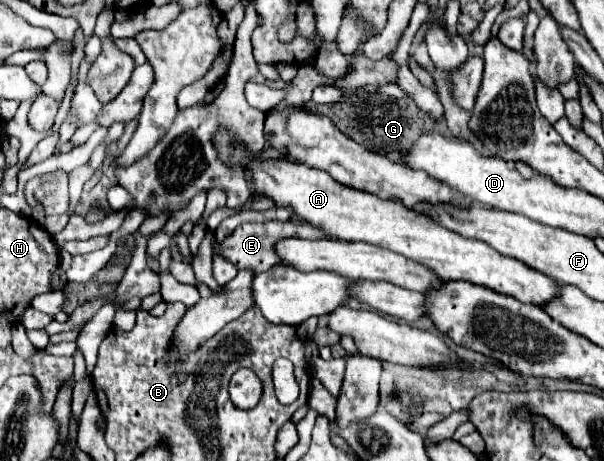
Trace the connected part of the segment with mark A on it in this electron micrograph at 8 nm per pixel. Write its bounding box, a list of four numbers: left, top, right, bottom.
[245,158,559,308]

